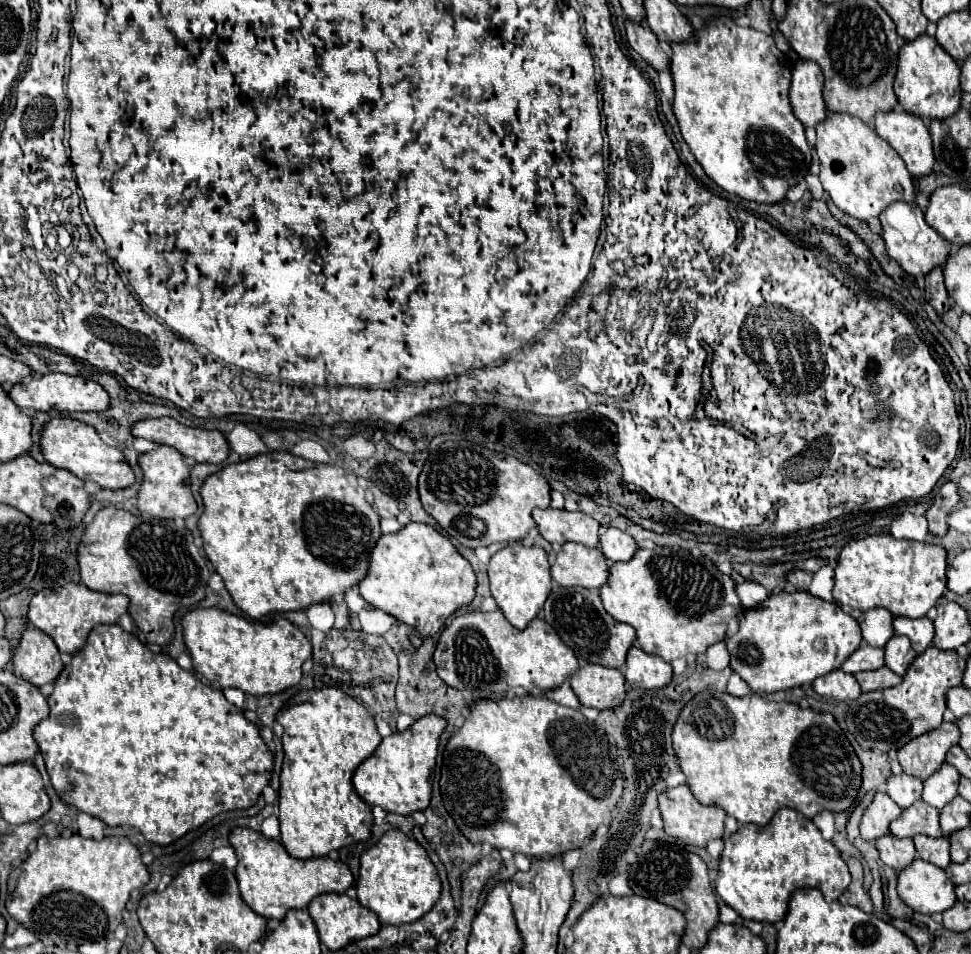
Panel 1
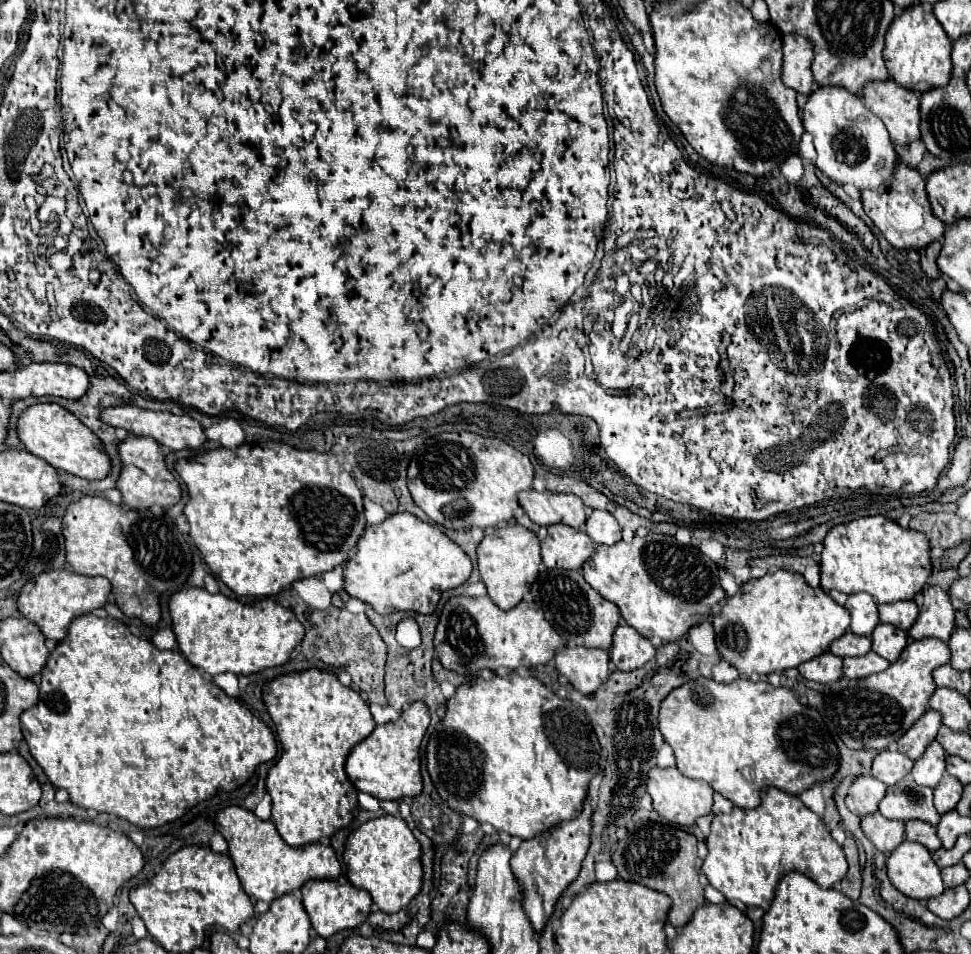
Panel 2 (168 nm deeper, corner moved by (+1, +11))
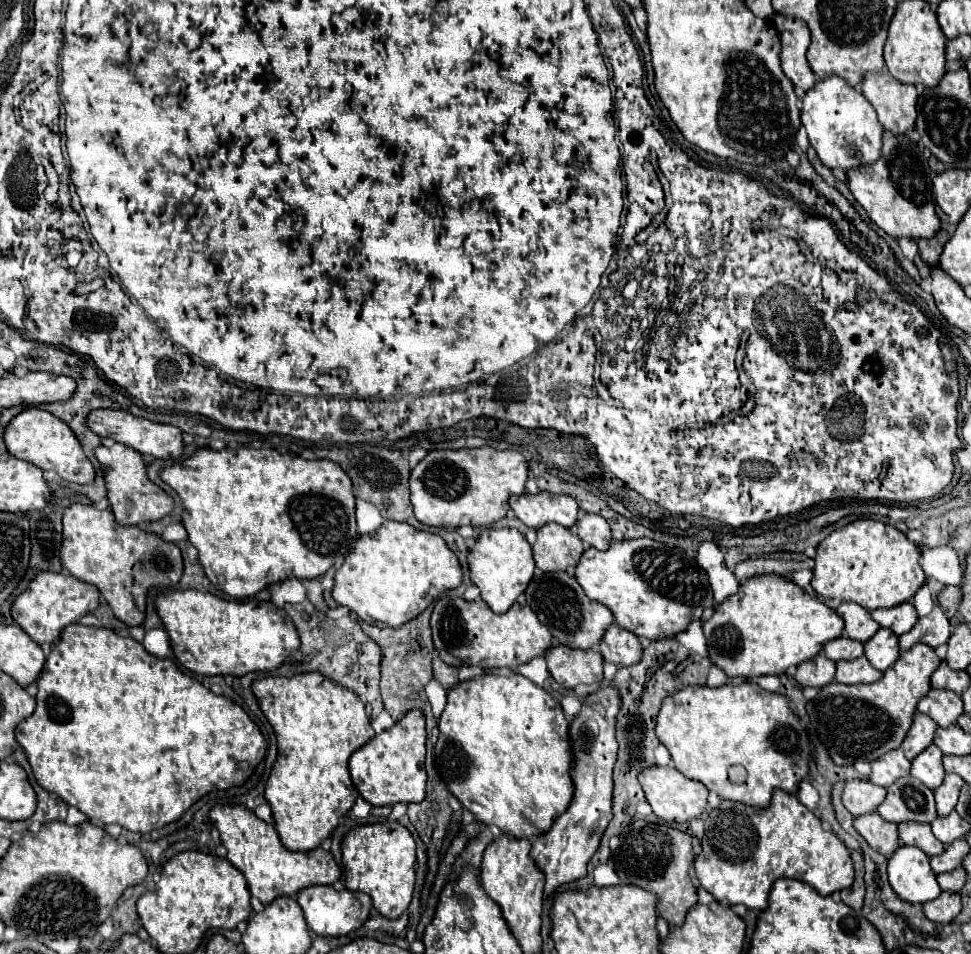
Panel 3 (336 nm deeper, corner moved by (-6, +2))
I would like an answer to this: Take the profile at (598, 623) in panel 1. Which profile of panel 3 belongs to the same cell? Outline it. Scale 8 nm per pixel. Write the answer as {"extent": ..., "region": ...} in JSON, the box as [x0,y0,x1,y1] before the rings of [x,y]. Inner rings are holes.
{"extent":[525,570,613,648],"region":[[[535,570],[533,580],[525,590],[525,602],[533,608],[541,624],[549,628],[559,644],[569,648],[597,648],[603,632],[613,622],[611,610],[601,602],[589,600],[577,580],[567,572],[541,572]]]}

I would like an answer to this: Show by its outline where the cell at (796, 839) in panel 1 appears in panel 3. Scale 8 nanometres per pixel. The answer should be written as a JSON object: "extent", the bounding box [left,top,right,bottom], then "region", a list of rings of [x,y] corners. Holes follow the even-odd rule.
{"extent":[693,790,853,912],"region":[[[783,790],[773,792],[771,804],[767,808],[755,808],[755,806],[745,806],[741,802],[721,800],[719,808],[711,810],[709,818],[705,820],[701,854],[695,856],[693,868],[701,886],[713,898],[717,898],[719,902],[727,900],[731,906],[745,904],[747,908],[759,912],[767,908],[767,898],[773,882],[783,876],[811,884],[821,896],[829,896],[853,884],[853,862],[845,844],[833,832],[823,830],[821,820],[809,808],[805,808],[793,794],[787,794]]]}

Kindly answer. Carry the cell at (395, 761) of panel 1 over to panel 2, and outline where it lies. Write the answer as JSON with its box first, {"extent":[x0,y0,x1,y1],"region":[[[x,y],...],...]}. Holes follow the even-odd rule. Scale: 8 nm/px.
{"extent":[346,701,430,801],"region":[[[416,701],[396,721],[376,727],[362,743],[358,743],[346,759],[346,775],[352,785],[380,801],[396,801],[402,797],[416,797],[422,791],[420,775],[420,743],[430,725],[430,711],[426,703]]]}

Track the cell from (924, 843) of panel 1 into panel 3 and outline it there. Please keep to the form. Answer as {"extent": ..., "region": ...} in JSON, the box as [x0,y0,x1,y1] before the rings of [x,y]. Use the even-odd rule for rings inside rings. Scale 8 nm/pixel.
{"extent":[897,822,945,856],"region":[[[901,822],[897,826],[899,838],[903,844],[909,846],[917,846],[921,848],[925,854],[929,856],[937,856],[945,850],[945,846],[933,836],[931,826],[929,824],[917,824],[917,822]]]}

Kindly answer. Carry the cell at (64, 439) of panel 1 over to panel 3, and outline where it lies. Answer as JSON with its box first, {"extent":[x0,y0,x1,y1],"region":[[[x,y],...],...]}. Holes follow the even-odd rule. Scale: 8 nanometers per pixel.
{"extent":[3,408,95,484],"region":[[[25,408],[21,414],[17,414],[5,428],[3,434],[7,452],[19,460],[25,460],[41,470],[55,470],[63,480],[75,482],[75,484],[89,484],[95,478],[93,464],[85,458],[81,444],[77,442],[71,428],[59,420],[57,416],[39,410],[39,408]]]}

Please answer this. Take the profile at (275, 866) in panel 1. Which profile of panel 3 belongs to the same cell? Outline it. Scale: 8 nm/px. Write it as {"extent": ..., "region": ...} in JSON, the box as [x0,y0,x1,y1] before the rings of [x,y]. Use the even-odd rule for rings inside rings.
{"extent":[211,804,341,904],"region":[[[243,804],[215,806],[211,812],[211,822],[221,834],[221,842],[227,848],[227,860],[243,872],[251,896],[259,898],[263,904],[273,902],[277,896],[293,896],[299,890],[315,884],[333,884],[341,876],[341,868],[329,852],[323,848],[313,848],[309,852],[287,850],[273,824],[259,820]]]}

